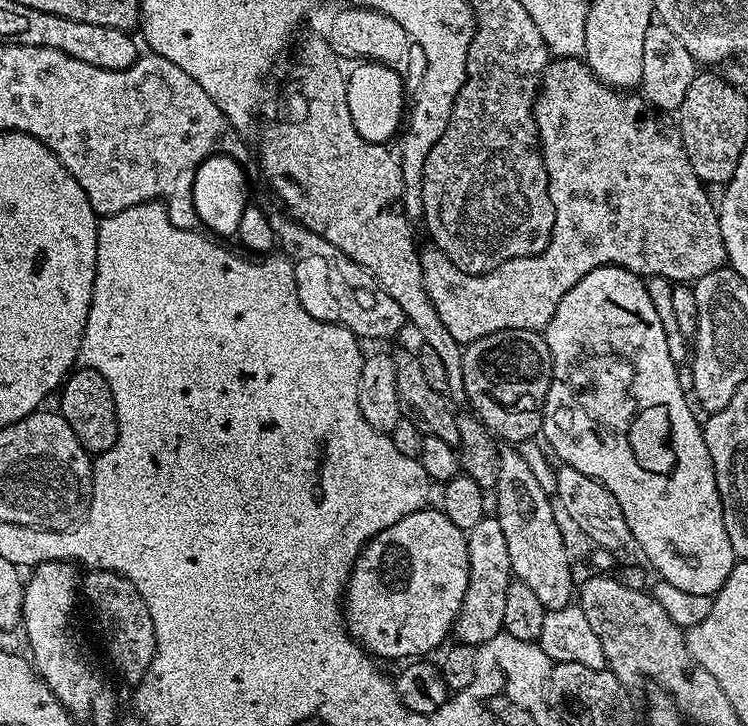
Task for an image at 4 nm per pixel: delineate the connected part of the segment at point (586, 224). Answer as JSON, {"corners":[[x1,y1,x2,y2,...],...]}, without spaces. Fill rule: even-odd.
{"corners":[[556,58,544,70,540,91,536,94,536,105,532,109,540,139,540,153,546,154,548,152,544,166,548,175,550,198,554,202,554,210,556,211,554,230,550,234,546,250,542,250,537,256,519,256,504,260,501,264,497,264,494,270,482,272,479,276,475,276,469,272,458,270,458,266,454,266,454,262,450,262,450,258,446,258,446,254,442,254,442,250,438,250,434,246,420,248,422,278,426,286,426,294,434,306,434,310,438,312,438,318,442,318,442,326,446,326,446,330,450,330,450,335,461,346,472,344,478,338,482,338,486,334,494,334,498,330,534,330,540,332,550,322,550,318,554,318,554,310,558,310,558,302,562,302,562,298,566,298,566,290,574,290,574,286,578,286,578,282,582,282,582,278,586,278,586,274,590,274,590,270,598,270,612,264,615,268,630,270,641,278,661,276,673,282,694,282,698,278,710,274,710,270,725,267,728,255,722,242,717,205,714,200,708,197,709,189,698,178,698,174,694,174,694,166,690,166,690,158,686,158,686,150,680,137,679,127,673,121,672,124,668,121,671,119,650,110,643,95,621,94,615,87,609,86,599,76,596,76,583,59]]}

